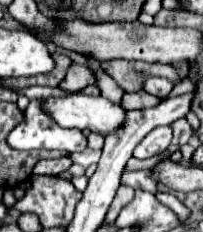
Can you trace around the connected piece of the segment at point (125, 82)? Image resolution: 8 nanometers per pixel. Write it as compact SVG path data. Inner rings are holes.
M108 60L108 62L102 62L102 68L114 78L114 82L124 92L142 90L142 82L152 76L166 78L173 84L180 81L176 69L169 64Z

